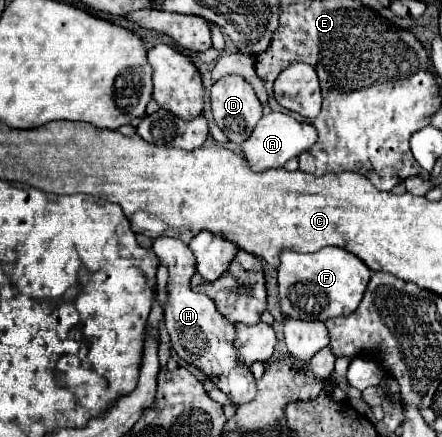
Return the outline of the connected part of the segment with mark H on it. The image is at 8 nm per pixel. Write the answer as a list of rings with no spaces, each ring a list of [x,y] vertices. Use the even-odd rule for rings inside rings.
[[[160,236],[152,244],[154,254],[158,256],[158,262],[162,262],[168,268],[168,284],[166,284],[166,296],[168,302],[164,306],[164,322],[166,330],[172,338],[172,346],[178,352],[178,356],[194,364],[196,368],[202,368],[216,386],[228,394],[228,398],[236,404],[246,404],[256,394],[256,382],[250,374],[250,370],[242,370],[242,366],[236,364],[234,358],[234,326],[216,310],[214,302],[206,294],[196,294],[190,288],[190,278],[194,276],[194,256],[190,254],[190,248],[170,236]]]

